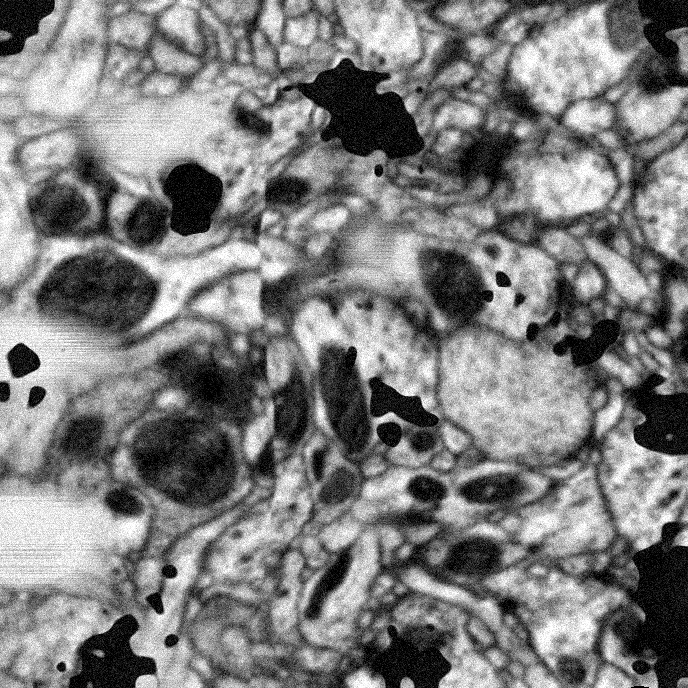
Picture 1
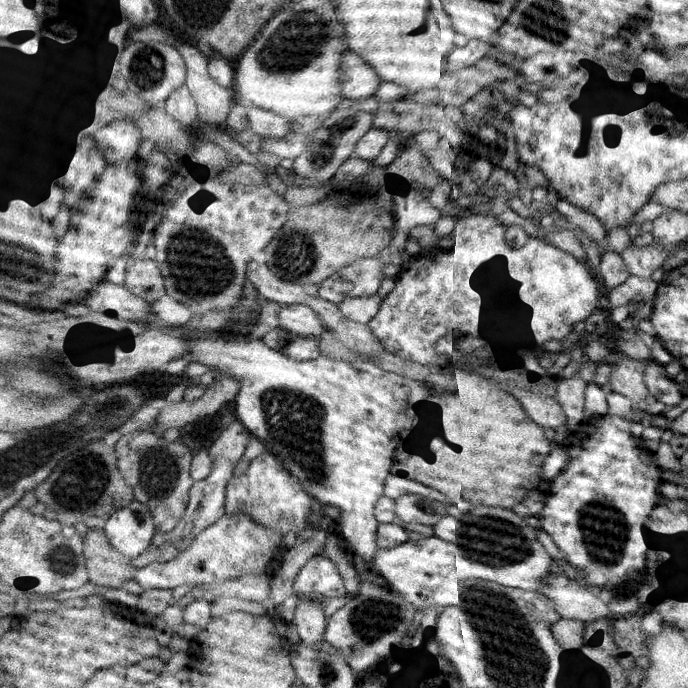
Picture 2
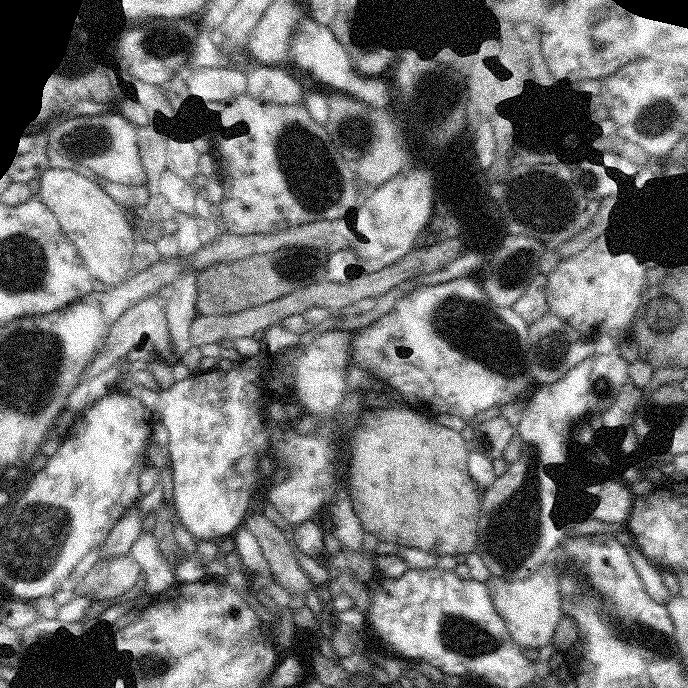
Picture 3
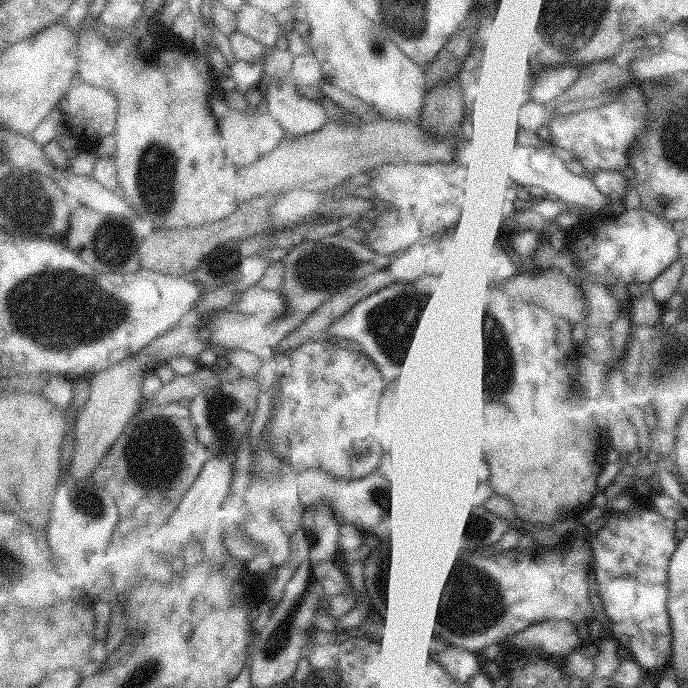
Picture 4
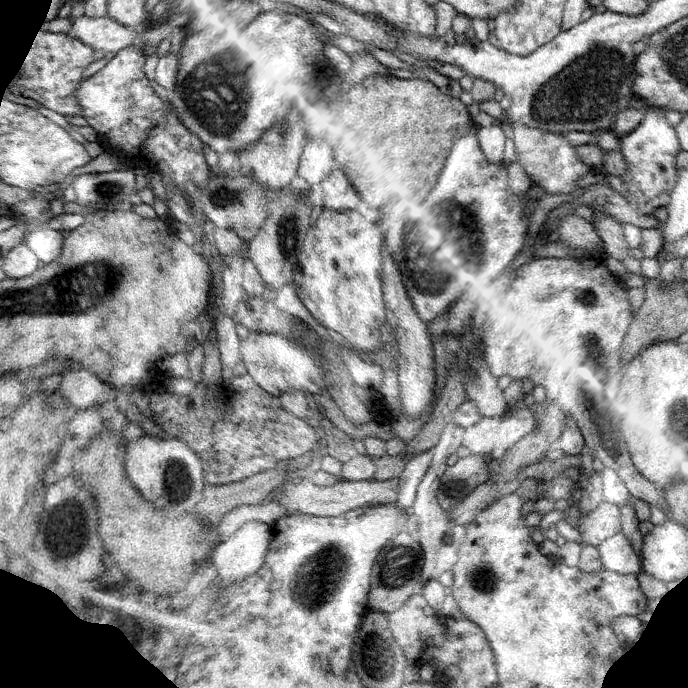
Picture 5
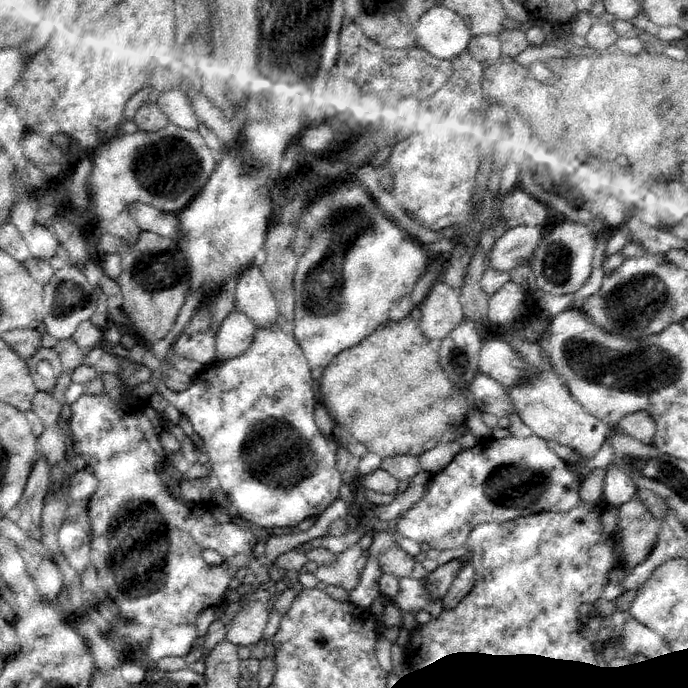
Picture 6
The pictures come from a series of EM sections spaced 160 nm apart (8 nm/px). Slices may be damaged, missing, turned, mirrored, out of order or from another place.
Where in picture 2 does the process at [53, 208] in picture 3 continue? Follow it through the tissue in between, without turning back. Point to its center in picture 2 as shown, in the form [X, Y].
[394, 21]

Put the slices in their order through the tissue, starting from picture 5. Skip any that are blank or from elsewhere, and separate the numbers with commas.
5, 4, 1, 3, 2, 6

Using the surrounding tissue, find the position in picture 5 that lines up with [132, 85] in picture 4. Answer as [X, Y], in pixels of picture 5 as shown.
[526, 628]

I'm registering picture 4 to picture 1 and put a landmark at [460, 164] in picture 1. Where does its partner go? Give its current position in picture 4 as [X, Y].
[453, 205]

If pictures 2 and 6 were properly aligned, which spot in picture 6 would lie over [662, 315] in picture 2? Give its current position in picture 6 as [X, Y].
[312, 599]

